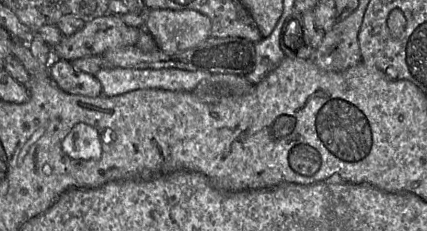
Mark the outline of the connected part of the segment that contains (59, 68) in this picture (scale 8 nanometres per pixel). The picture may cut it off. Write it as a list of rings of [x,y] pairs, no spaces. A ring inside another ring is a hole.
[[[52,59],[48,66],[48,74],[53,82],[66,93],[89,97],[97,97],[102,93],[99,80],[91,74],[76,70],[70,61]]]

